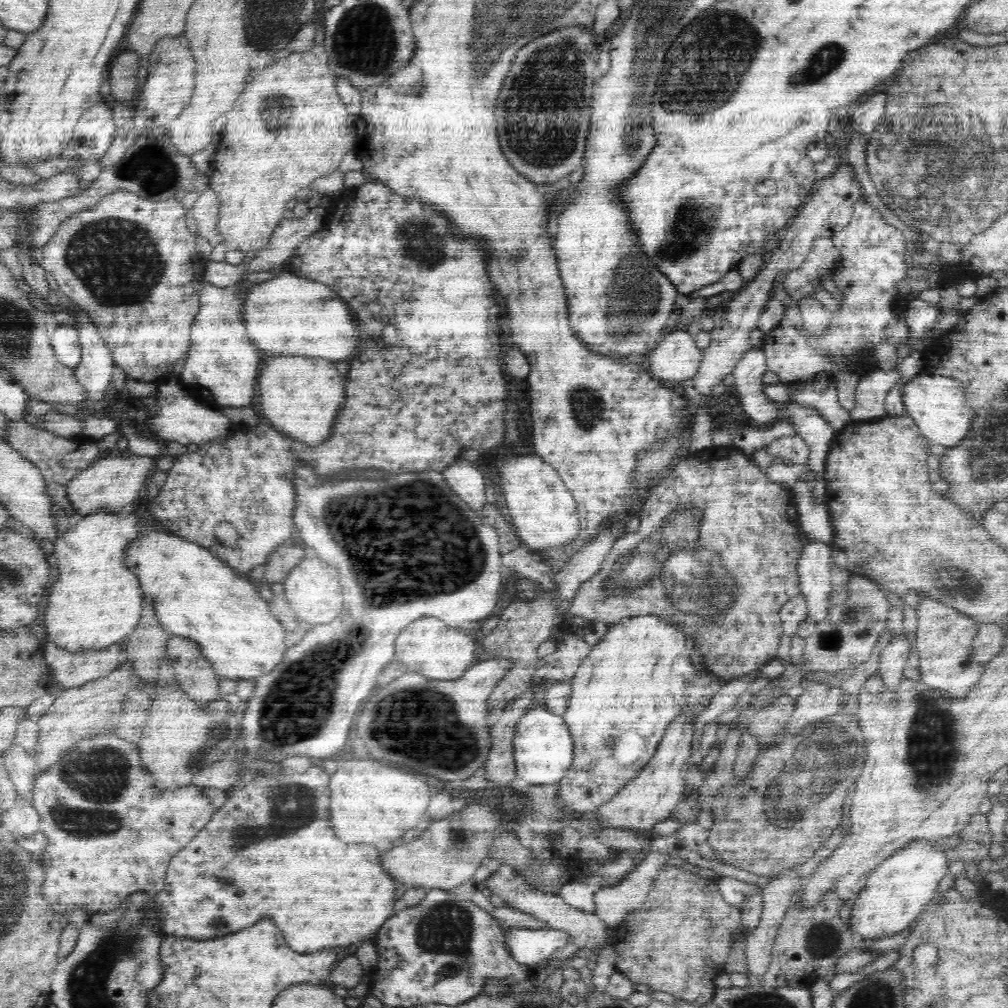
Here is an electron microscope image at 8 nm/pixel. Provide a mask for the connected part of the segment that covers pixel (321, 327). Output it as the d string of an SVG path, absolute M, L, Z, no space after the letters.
M293 273L275 274L270 280L250 286L242 305L243 323L247 335L260 350L270 354L294 354L294 356L320 356L328 360L346 360L356 352L356 324L350 320L350 312L342 300L321 282L312 282Z

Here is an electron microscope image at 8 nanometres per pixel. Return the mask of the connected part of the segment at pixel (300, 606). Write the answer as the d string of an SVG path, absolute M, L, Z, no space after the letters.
M309 553L289 573L282 582L286 601L292 606L294 614L308 622L308 626L330 624L336 616L341 615L344 596L338 584L338 578L332 580L332 568L320 557Z

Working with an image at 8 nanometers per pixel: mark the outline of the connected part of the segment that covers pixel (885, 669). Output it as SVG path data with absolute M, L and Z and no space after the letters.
M907 634L894 637L885 646L885 650L881 653L879 659L880 677L882 677L882 683L884 686L888 686L890 691L894 691L894 688L898 686L898 682L902 680L902 672L907 666L911 647L910 641L908 641Z

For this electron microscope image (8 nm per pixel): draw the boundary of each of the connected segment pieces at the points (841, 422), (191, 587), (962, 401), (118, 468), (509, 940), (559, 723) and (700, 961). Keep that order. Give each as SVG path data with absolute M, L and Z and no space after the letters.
M818 373L805 381L794 381L788 385L764 384L763 394L781 403L815 408L835 430L835 434L852 421L849 410L844 409L838 401L837 378L826 373Z
M166 531L139 532L139 537L125 550L125 565L142 584L144 600L154 602L158 623L171 635L196 642L202 655L213 665L217 674L234 680L248 680L271 673L286 654L286 632L276 618L272 618L269 604L256 594L254 584L234 574L229 566L216 560L206 548L196 542L182 540Z
M924 372L905 383L901 398L905 414L913 419L930 443L945 447L959 445L968 436L970 425L975 420L973 410L966 403L966 393L960 381L954 378Z
M127 452L121 456L98 459L67 482L67 500L73 512L83 517L96 514L98 510L120 512L130 508L128 504L132 504L132 500L136 500L136 496L144 491L146 477L152 475L155 468L152 457Z
M507 927L505 930L506 947L520 965L537 967L542 959L548 959L554 950L564 948L570 942L570 935L562 929L528 930Z
M534 708L527 710L516 723L513 753L517 768L517 783L526 786L556 785L565 777L574 758L573 739L566 728L563 717L550 709Z
M663 865L658 873L646 902L627 914L614 930L612 947L618 955L615 968L635 985L647 984L652 991L667 992L677 1000L701 1007L714 998L714 979L723 972L734 934L742 930L741 912L724 900L714 877L707 880L670 865Z

